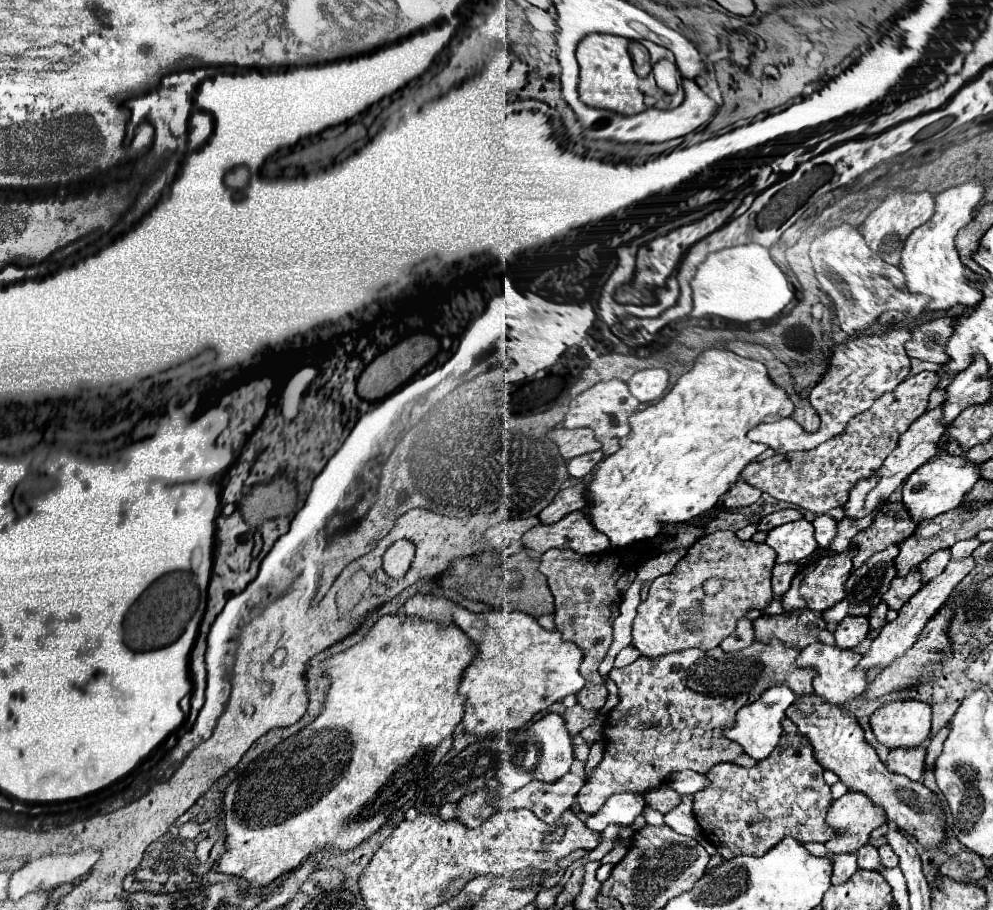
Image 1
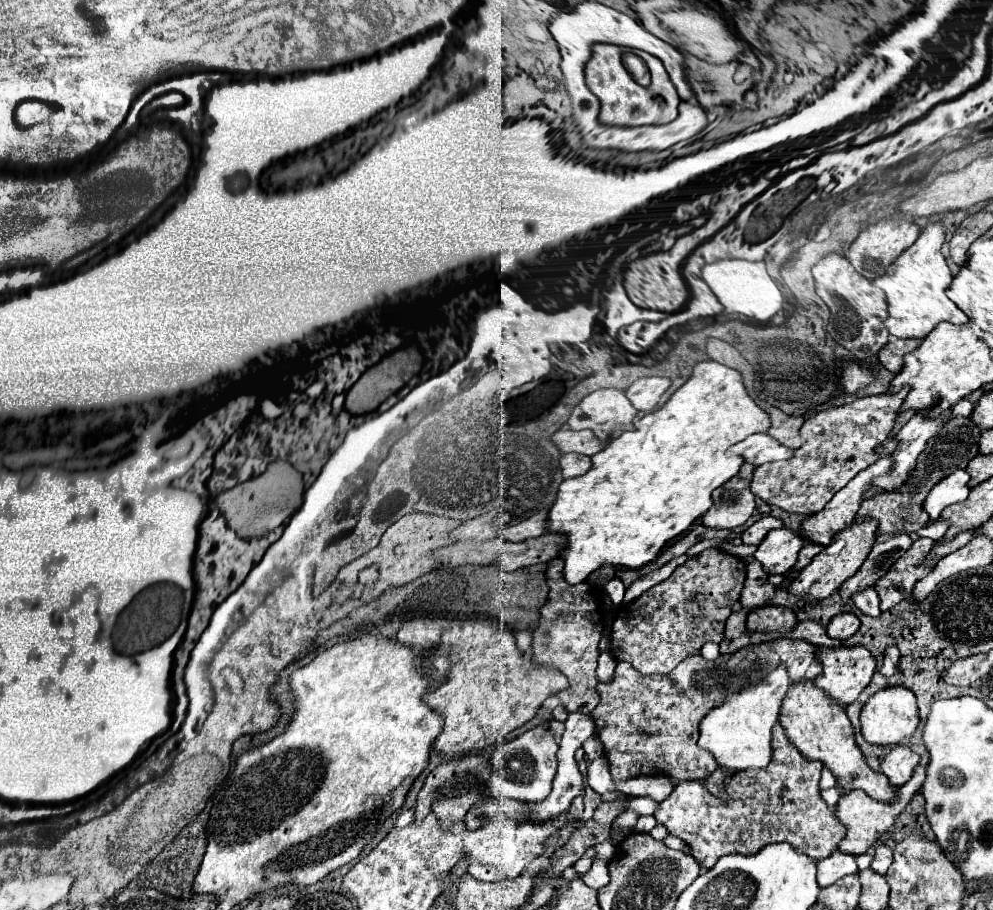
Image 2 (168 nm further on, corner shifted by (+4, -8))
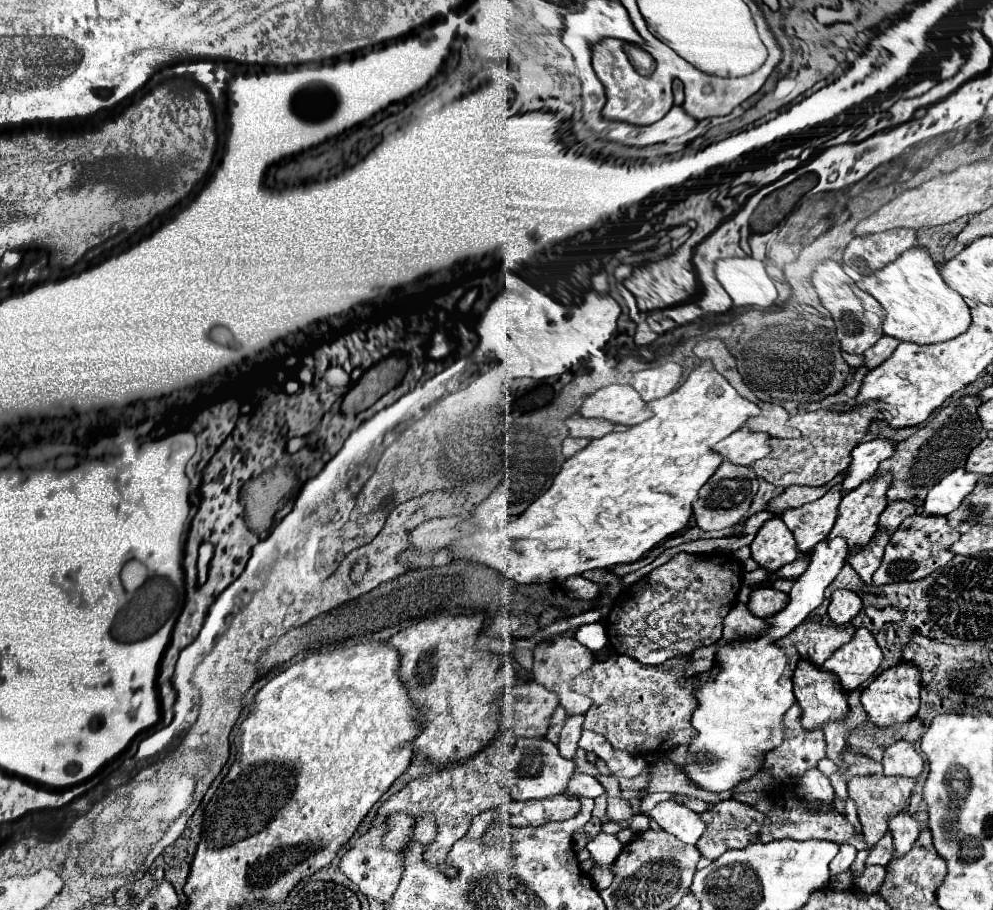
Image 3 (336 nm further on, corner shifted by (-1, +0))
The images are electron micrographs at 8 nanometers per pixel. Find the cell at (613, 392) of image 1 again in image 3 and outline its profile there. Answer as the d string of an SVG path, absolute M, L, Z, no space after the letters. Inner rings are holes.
M609 385L595 391L585 399L579 413L583 417L601 417L621 425L637 425L653 415L631 385Z

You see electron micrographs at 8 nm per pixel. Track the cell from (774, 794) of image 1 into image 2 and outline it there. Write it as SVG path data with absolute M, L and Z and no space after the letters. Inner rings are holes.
M776 723L774 735L772 735L770 765L758 771L734 773L730 781L726 781L722 787L728 797L726 801L720 799L718 795L712 795L702 781L678 783L672 795L658 805L658 811L654 813L654 817L658 823L664 823L672 835L686 841L692 849L692 857L706 869L712 869L722 855L754 855L770 843L782 843L782 841L790 843L792 847L796 847L798 851L806 853L812 859L824 859L844 839L846 827L834 819L834 811L820 797L818 781L820 781L822 767L824 767L822 763L808 761L806 757L802 757L802 753L786 739L780 723Z

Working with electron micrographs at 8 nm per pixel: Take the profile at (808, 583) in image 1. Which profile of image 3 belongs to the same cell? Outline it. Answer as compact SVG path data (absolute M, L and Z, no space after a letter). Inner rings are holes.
M883 473L883 475L873 475L871 479L863 481L857 489L849 491L843 495L841 505L839 505L839 517L835 521L835 527L831 529L829 537L843 537L849 543L851 553L863 545L869 543L869 539L873 537L873 533L877 531L877 523L879 523L879 515L883 513L883 509L887 507L887 489L891 485L891 473Z

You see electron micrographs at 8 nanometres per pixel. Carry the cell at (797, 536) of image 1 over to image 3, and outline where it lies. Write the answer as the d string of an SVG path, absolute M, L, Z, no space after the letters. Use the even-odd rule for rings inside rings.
M773 517L767 523L763 523L763 529L757 531L749 549L751 557L759 563L759 567L771 573L775 573L777 569L781 569L797 557L795 537L781 517Z

